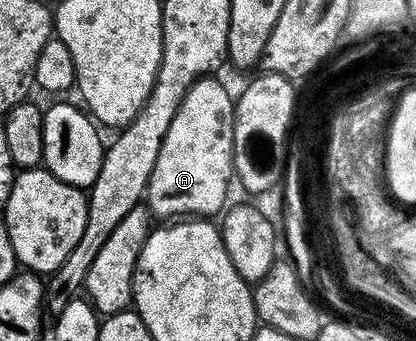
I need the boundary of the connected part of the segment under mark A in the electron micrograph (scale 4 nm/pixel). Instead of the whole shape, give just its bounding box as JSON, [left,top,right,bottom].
[143,75,235,219]

